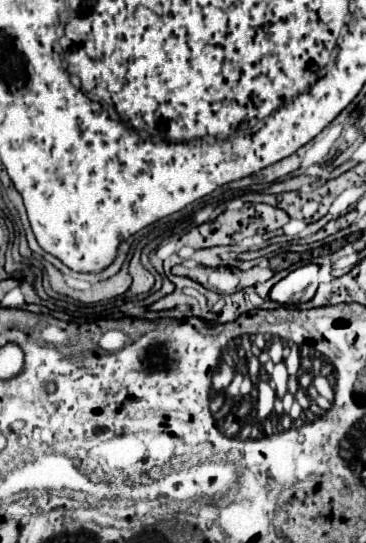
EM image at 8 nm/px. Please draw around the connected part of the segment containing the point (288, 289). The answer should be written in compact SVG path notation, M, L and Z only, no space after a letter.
M307 264L293 270L283 280L279 280L269 290L269 298L283 306L309 302L317 292L317 284L319 284L319 266Z

